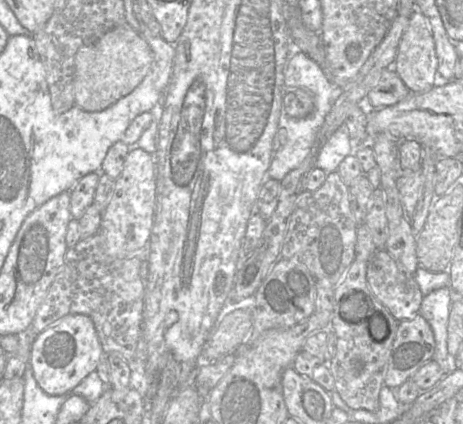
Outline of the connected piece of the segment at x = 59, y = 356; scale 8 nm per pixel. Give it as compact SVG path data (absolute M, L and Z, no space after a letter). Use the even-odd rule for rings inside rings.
M71 314L35 336L30 354L30 367L40 388L48 395L70 393L105 357L93 321L87 315Z

